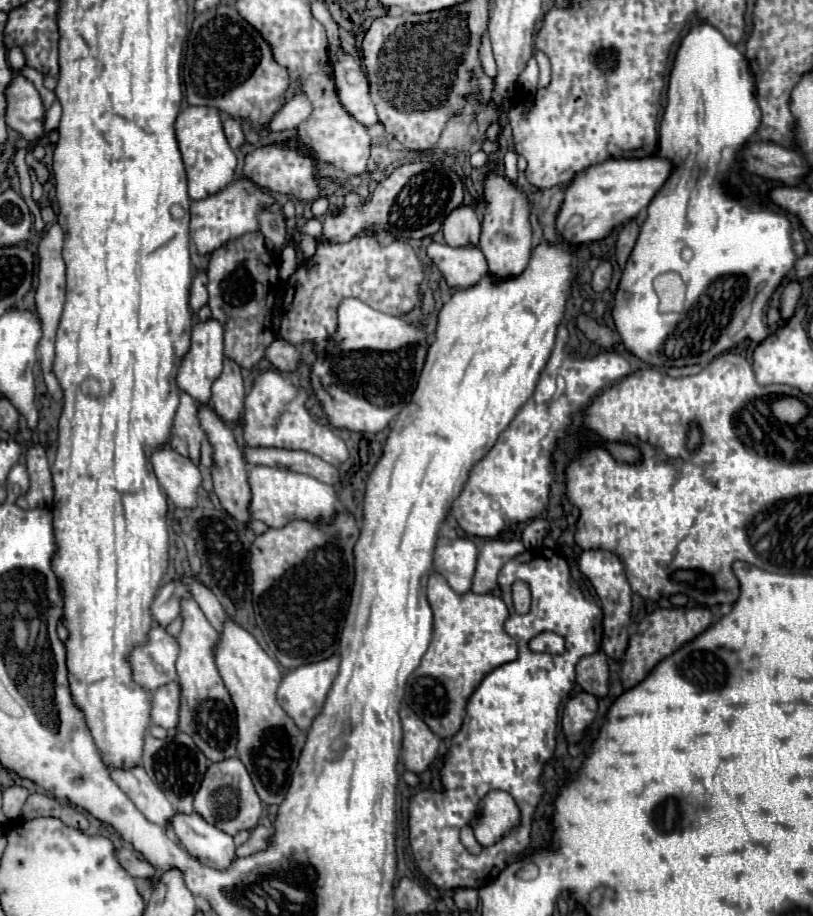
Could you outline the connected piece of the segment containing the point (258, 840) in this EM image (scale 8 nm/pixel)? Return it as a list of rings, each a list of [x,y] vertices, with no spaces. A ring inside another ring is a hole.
[[[256,826],[252,832],[250,832],[250,840],[246,844],[242,844],[236,854],[242,858],[242,856],[252,856],[256,852],[262,852],[266,850],[270,838],[272,838],[274,830],[272,828],[264,828],[264,826]]]

